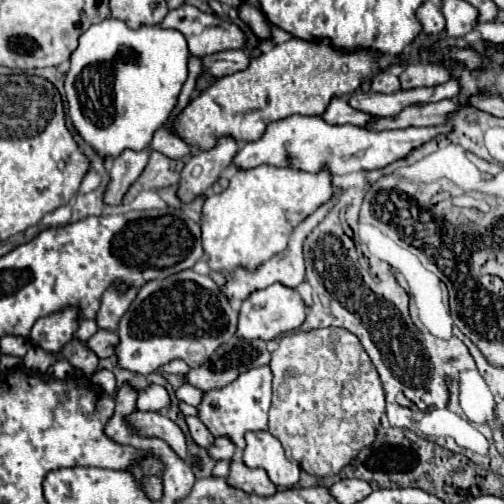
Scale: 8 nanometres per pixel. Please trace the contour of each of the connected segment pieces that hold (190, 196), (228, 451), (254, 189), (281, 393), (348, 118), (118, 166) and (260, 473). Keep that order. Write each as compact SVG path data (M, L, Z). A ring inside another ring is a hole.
M220 138L212 150L204 150L192 156L192 170L181 171L178 198L188 204L200 198L232 164L238 152L238 144L234 138Z
M218 436L218 438L214 440L214 444L208 448L208 452L210 452L210 456L216 458L216 460L230 460L230 458L236 454L236 446L232 444L230 438Z
M256 166L252 170L238 170L228 188L220 194L208 194L202 208L202 248L208 256L208 266L220 274L234 274L236 268L256 270L260 264L282 252L288 244L292 228L296 228L312 210L324 204L332 196L332 182L326 170L308 174L302 170L286 170L276 166Z
M334 326L288 334L278 342L278 350L272 352L270 368L274 372L274 398L268 414L268 432L282 442L286 458L296 462L304 472L322 478L336 476L358 456L362 448L374 442L384 414L386 394L380 376L356 334Z
M340 96L340 98L332 98L332 102L326 106L326 110L322 114L322 120L326 120L328 124L364 126L370 120L370 116L364 114L364 112L360 112L360 110L354 110L348 104L348 98Z
M126 150L112 162L112 168L108 172L110 182L108 182L106 192L104 192L104 204L110 204L110 206L122 204L124 194L136 182L140 172L144 170L146 158L148 158L146 150L140 150L140 152Z
M234 460L230 464L230 478L228 482L248 494L256 494L256 496L272 496L276 494L276 486L270 482L268 474L264 474L264 470L260 468L248 468L244 466L244 462Z

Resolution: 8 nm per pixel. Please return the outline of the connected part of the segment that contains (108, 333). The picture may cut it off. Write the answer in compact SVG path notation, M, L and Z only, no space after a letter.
M100 328L90 340L88 340L88 346L92 346L92 350L96 350L96 354L100 358L108 358L114 354L116 350L116 344L118 344L118 334L112 332L112 330L104 330Z

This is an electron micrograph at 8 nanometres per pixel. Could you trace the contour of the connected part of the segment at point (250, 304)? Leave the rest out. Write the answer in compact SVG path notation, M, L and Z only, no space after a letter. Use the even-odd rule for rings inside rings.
M272 284L268 288L262 290L254 290L244 302L242 302L242 310L240 310L240 322L238 322L238 336L240 338L262 338L262 340L274 340L276 336L284 334L284 332L292 332L296 328L302 326L306 318L306 304L300 298L296 288L288 288L282 284Z

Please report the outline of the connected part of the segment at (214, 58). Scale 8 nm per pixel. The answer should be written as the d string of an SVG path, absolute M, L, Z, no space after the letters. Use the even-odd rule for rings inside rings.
M226 50L216 52L202 58L202 68L214 78L222 78L226 74L234 74L236 70L244 70L248 66L250 58L244 50Z

